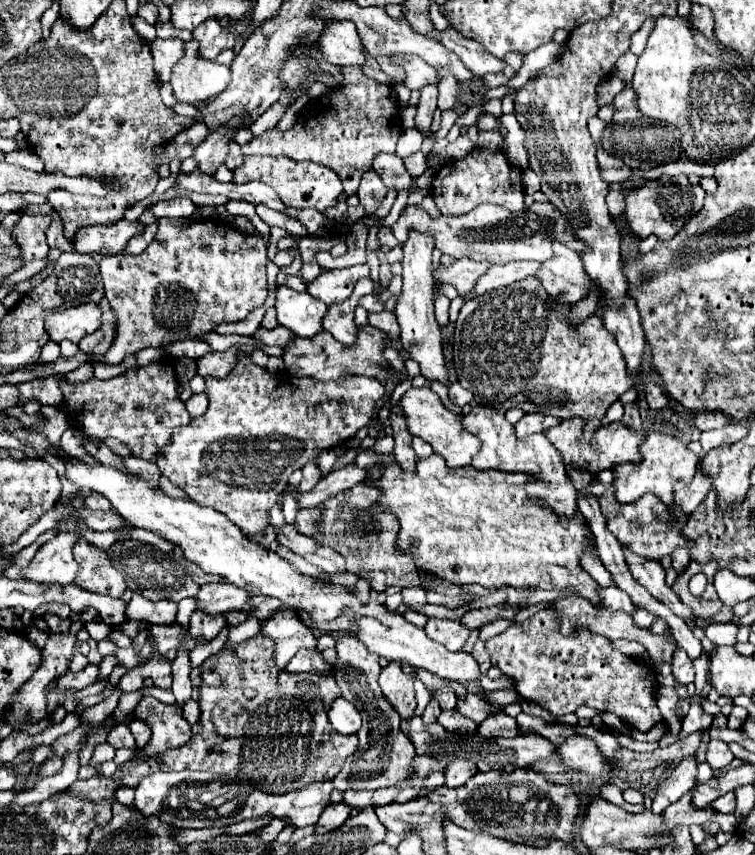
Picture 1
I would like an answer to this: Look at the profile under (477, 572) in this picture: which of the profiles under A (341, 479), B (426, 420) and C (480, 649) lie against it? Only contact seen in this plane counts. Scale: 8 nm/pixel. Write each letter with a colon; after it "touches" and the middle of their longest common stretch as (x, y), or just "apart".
A: touches (359, 468)
B: touches (446, 462)
C: apart

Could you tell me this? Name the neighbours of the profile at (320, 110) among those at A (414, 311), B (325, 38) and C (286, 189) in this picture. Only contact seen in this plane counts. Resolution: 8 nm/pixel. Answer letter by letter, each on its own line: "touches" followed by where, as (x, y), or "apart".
A: apart
B: touches (351, 64)
C: touches (313, 162)

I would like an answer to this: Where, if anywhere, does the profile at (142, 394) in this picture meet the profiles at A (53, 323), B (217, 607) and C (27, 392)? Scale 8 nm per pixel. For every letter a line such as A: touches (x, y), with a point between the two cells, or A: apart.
A: apart
B: apart
C: touches (62, 390)

